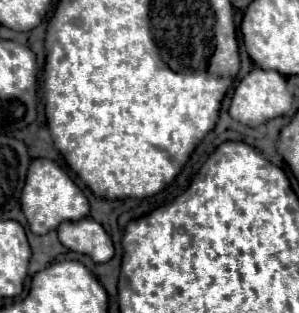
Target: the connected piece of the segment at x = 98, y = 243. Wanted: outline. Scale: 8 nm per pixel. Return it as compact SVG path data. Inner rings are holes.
M92 218L76 222L62 222L58 226L58 240L74 252L90 256L94 262L108 262L114 256L114 246L106 230Z

